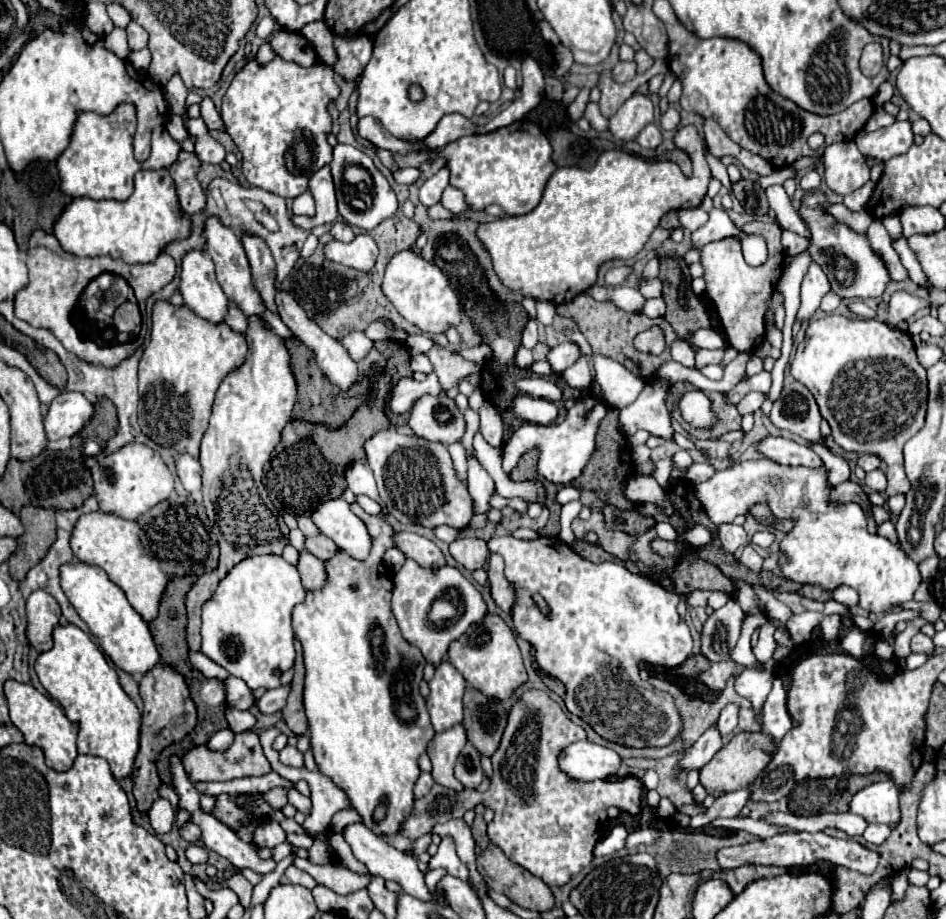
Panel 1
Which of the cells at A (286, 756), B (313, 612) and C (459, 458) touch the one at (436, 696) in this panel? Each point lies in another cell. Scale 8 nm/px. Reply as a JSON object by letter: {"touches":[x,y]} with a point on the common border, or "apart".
{"A":"apart","B":{"touches":[429,716]},"C":"apart"}

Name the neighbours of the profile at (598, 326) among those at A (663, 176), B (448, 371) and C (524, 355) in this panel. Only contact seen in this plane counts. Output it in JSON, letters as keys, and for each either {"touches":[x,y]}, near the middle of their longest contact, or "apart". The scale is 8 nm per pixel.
{"A":{"touches":[570,300]},"B":"apart","C":"apart"}

